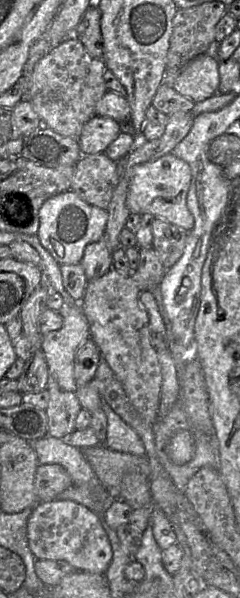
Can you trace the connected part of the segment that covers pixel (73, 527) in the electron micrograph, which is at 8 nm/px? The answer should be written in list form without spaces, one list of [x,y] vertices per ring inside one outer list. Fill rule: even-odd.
[[[70,500],[43,502],[27,520],[28,546],[36,560],[63,560],[78,571],[105,574],[113,552],[99,516],[87,507]]]

